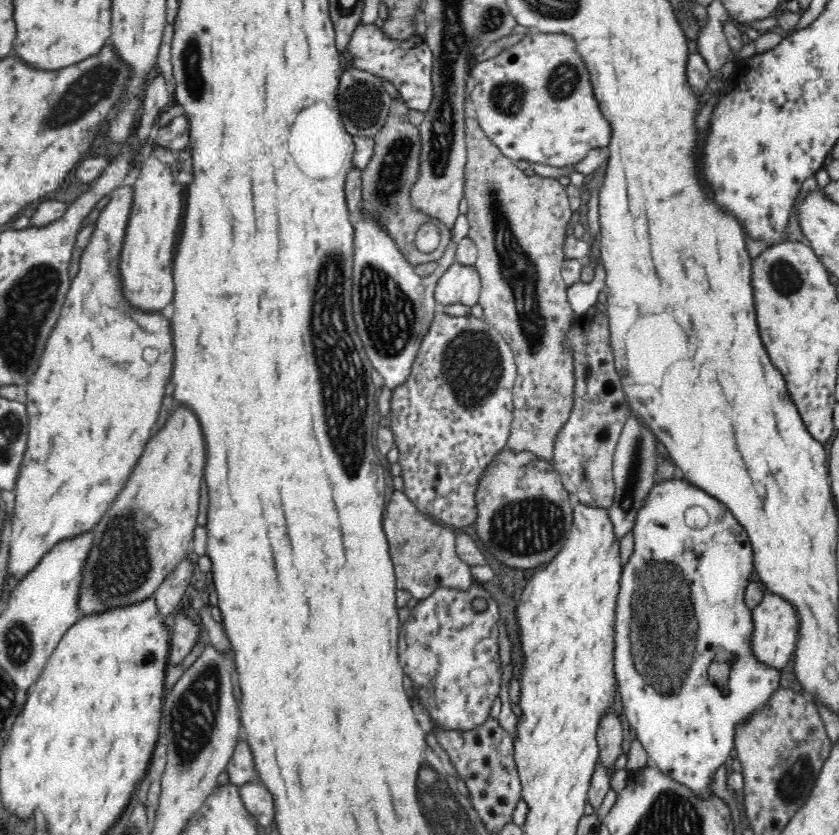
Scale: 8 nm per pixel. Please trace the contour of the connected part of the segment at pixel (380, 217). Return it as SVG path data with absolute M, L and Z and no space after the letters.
M399 94L399 99L393 99L389 106L386 124L374 136L375 147L372 158L362 171L362 197L361 208L371 214L386 230L396 242L404 258L413 267L424 264L431 260L438 261L444 254L450 230L443 223L437 223L440 229L440 244L432 252L422 252L418 250L415 243L416 232L420 226L435 221L432 217L414 210L410 197L410 188L414 180L418 178L418 168L420 166L421 137L416 127L412 126L408 120L408 110L404 99Z

